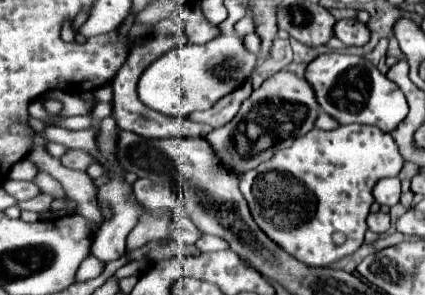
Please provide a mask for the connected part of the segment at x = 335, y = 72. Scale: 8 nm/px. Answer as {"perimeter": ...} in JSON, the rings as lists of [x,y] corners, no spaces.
{"perimeter":[[[344,52],[320,54],[314,62],[308,64],[304,78],[314,88],[320,108],[332,118],[336,118],[340,124],[358,122],[378,126],[380,130],[390,132],[408,114],[406,98],[400,88],[392,80],[388,80],[370,60],[362,56],[352,56]]]}

